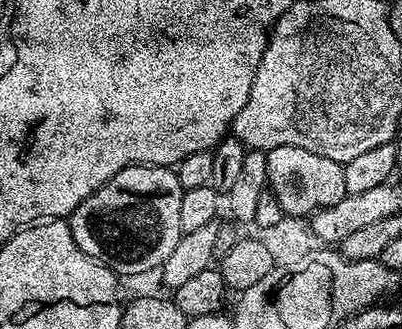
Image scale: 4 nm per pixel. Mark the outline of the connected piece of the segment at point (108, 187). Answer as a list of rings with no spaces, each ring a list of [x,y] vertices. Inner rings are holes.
[[[133,164],[120,170],[100,190],[93,192],[76,210],[71,212],[68,223],[72,230],[72,238],[76,238],[76,246],[84,250],[92,258],[104,262],[119,277],[137,274],[153,267],[161,268],[162,263],[172,254],[176,242],[182,237],[180,226],[180,198],[184,189],[180,186],[180,178],[173,167],[161,164]]]

